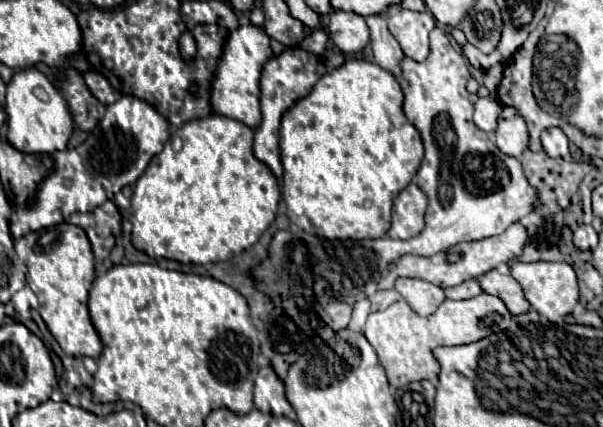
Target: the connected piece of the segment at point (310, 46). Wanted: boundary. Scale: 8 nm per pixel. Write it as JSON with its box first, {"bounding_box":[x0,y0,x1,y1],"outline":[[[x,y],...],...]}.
{"bounding_box":[301,30,327,56],"outline":[[[315,30],[311,36],[307,36],[301,44],[301,48],[305,52],[311,52],[315,56],[323,56],[325,52],[325,44],[327,44],[327,34],[323,30]]]}

